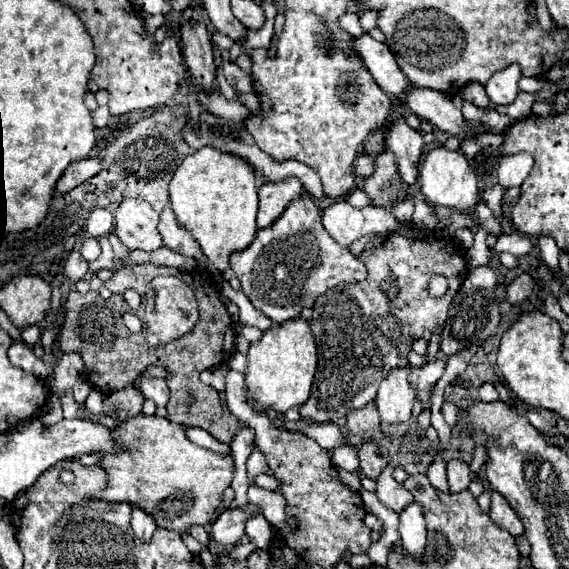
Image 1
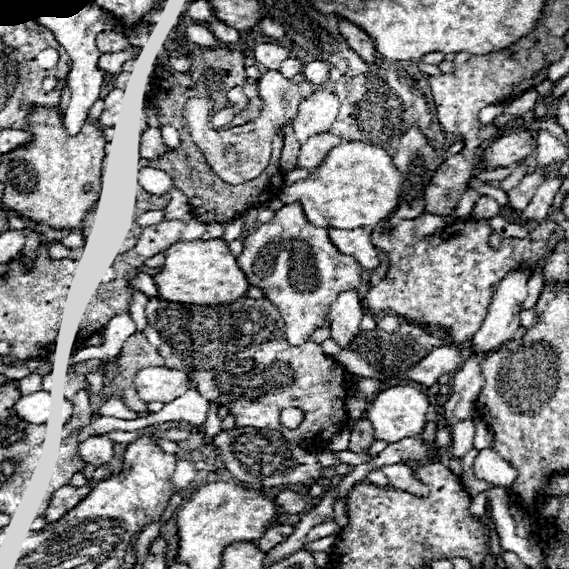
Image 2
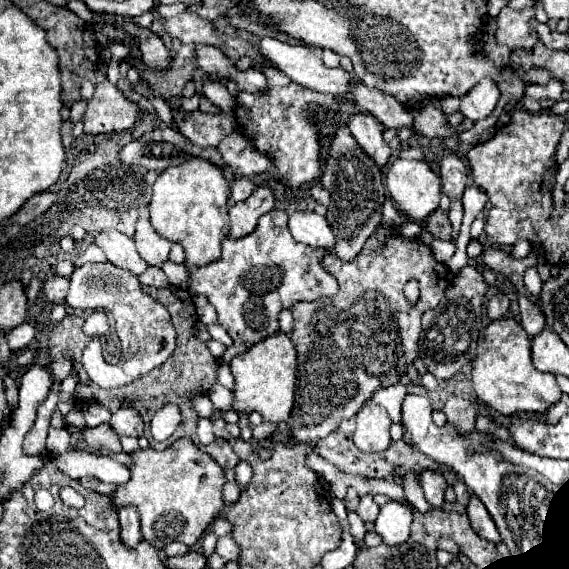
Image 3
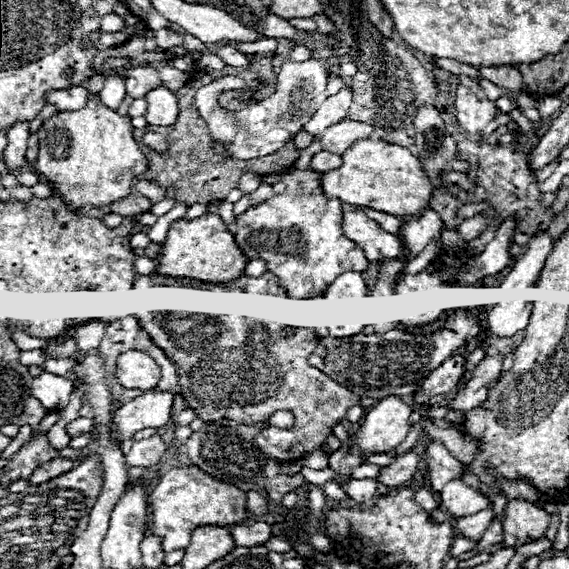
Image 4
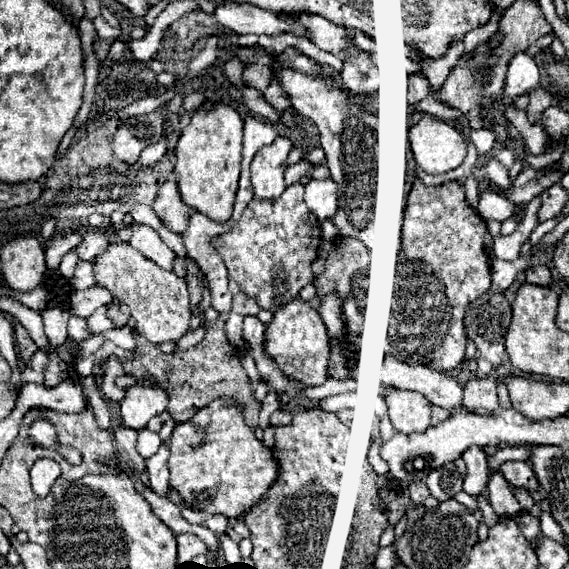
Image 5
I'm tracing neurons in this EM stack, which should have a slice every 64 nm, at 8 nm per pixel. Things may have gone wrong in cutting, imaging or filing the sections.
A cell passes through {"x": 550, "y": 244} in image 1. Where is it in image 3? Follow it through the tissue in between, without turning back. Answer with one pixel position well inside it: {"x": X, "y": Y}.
{"x": 532, "y": 278}

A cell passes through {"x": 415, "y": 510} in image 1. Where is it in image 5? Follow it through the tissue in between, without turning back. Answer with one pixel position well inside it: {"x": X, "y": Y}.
{"x": 445, "y": 484}

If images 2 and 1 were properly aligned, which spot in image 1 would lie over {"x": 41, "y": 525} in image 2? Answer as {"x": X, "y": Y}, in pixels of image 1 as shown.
{"x": 524, "y": 536}

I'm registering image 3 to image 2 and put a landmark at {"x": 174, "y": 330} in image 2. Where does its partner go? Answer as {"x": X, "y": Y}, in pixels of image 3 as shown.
{"x": 318, "y": 411}

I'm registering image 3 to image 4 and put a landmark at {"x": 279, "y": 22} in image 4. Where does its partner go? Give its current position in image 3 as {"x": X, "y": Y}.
{"x": 31, "y": 309}

